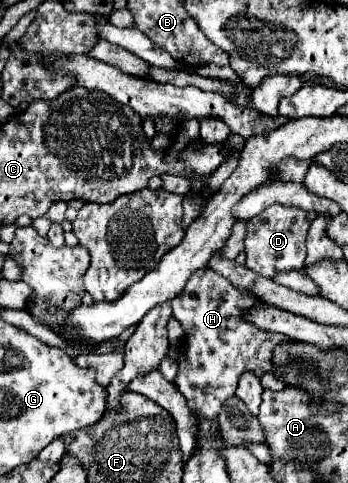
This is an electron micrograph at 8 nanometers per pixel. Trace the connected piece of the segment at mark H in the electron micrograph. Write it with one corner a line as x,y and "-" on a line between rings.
198,269
198,273
194,273
190,277
190,281
186,283
186,289
174,297
172,301
172,315
180,321
182,329
184,329
184,347
182,347
182,357
178,359
178,373
174,379
174,385
178,387
178,391
186,397
190,411
194,411
198,417
204,419
216,419
220,413
222,403
234,395
238,381
242,377
242,373
250,371
256,377
262,377
264,373
274,369
274,345
282,345
282,341
290,339
286,335
280,333
270,333
270,331
262,331
262,329
246,329
246,321
244,315
256,307
260,301
254,301
254,297
250,297
250,293
246,293
246,289
238,289
234,285
230,285
230,281
226,281
226,277
214,273
212,269

